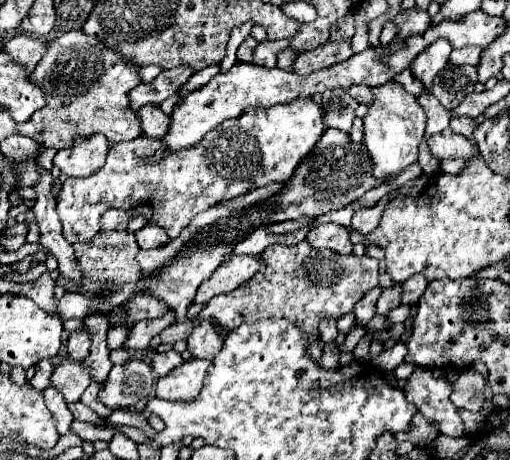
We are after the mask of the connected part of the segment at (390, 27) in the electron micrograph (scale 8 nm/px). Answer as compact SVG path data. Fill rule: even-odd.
M393 17L393 19L385 21L383 31L379 35L379 41L389 41L391 43L391 39L395 39L395 35L397 35L397 23L395 23L395 17Z

